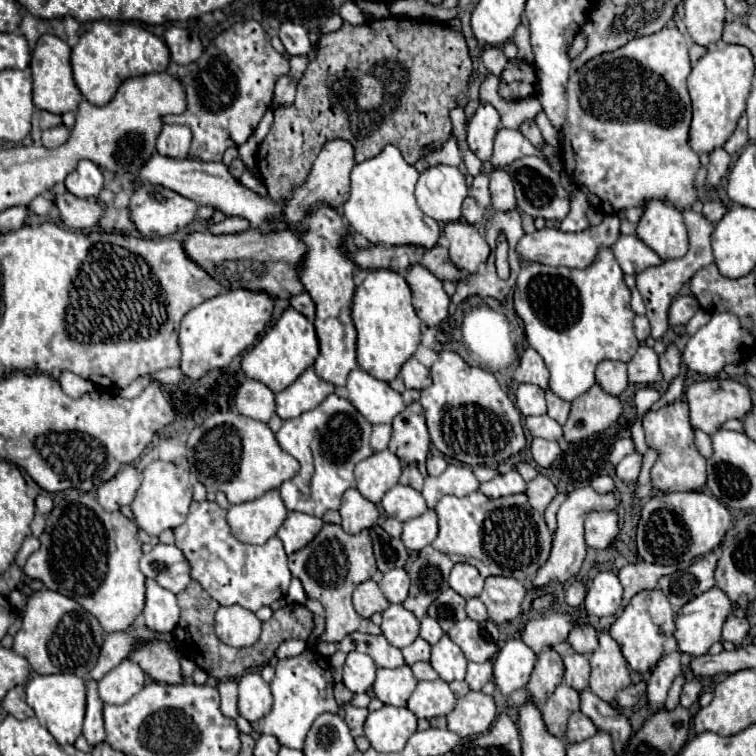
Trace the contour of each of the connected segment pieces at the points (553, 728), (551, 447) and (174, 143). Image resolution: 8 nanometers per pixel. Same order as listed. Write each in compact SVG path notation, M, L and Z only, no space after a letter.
M559 684L553 696L549 696L549 700L541 706L547 730L563 740L567 720L575 710L579 710L579 692L567 684Z
M533 438L531 442L531 456L541 468L549 468L553 460L559 456L559 444L545 440L545 438Z
M165 124L157 138L157 152L163 156L171 156L177 160L187 158L191 146L191 132L179 124Z

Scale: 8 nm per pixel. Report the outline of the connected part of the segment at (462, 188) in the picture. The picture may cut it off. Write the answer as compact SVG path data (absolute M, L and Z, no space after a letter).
M447 164L427 168L417 182L417 206L437 222L457 222L461 218L461 202L467 196L465 176Z

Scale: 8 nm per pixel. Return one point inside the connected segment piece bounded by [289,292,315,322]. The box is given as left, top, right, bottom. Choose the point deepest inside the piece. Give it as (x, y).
(302, 303)

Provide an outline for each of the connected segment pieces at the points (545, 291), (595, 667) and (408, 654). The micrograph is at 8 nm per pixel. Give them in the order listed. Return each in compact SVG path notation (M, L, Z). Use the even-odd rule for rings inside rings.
M603 246L597 252L595 262L583 270L571 270L565 266L545 266L545 264L529 264L521 268L515 286L515 310L525 322L525 338L533 350L545 360L549 370L549 388L563 400L573 402L577 396L585 394L595 384L595 368L601 360L621 360L629 362L639 348L639 340L633 334L633 318L631 310L631 290L623 280L623 272L613 258L611 248Z
M609 632L599 634L599 648L589 658L591 692L615 706L615 694L631 684L631 670Z
M417 638L413 644L405 646L401 652L405 656L407 666L411 666L411 664L415 664L419 660L429 660L429 656L431 656L431 644L427 640L423 640L423 638Z

